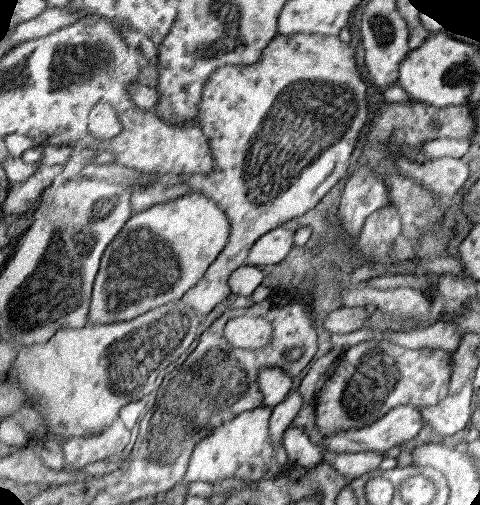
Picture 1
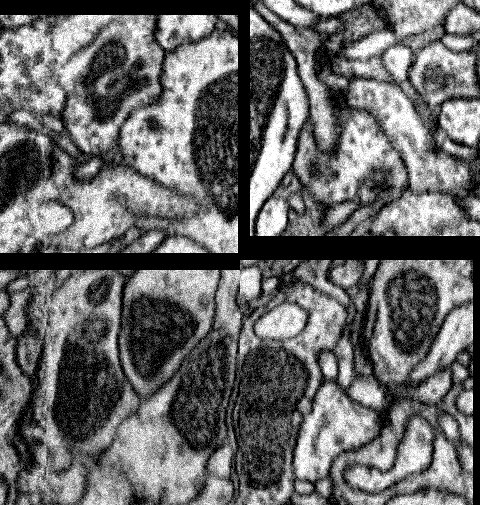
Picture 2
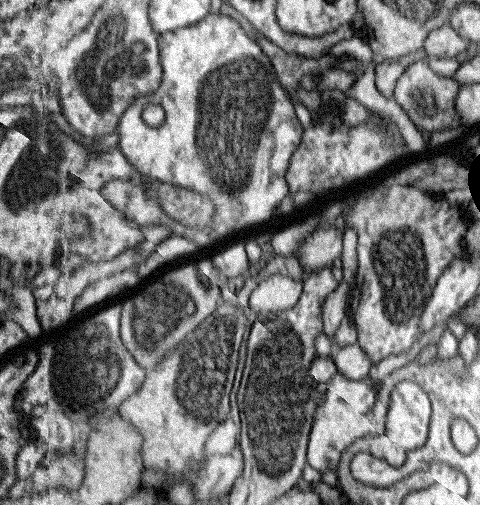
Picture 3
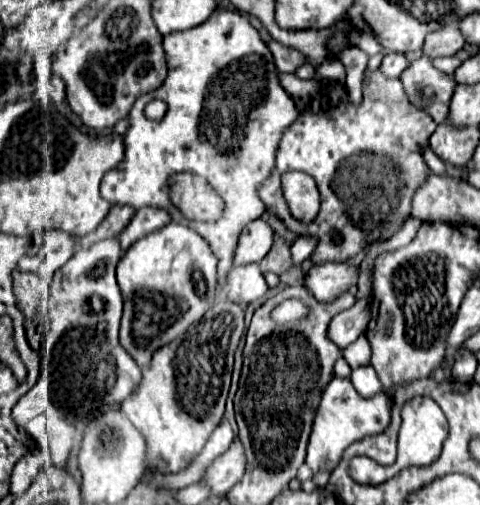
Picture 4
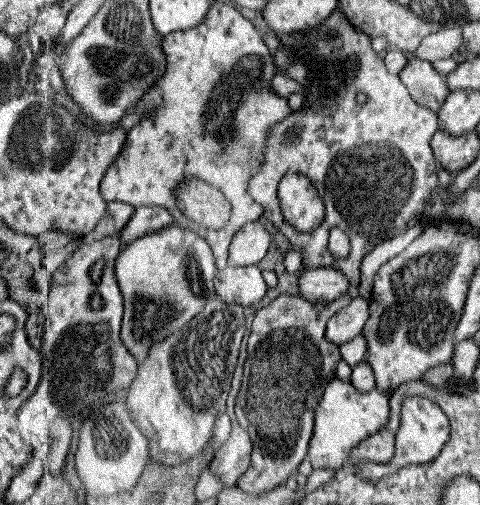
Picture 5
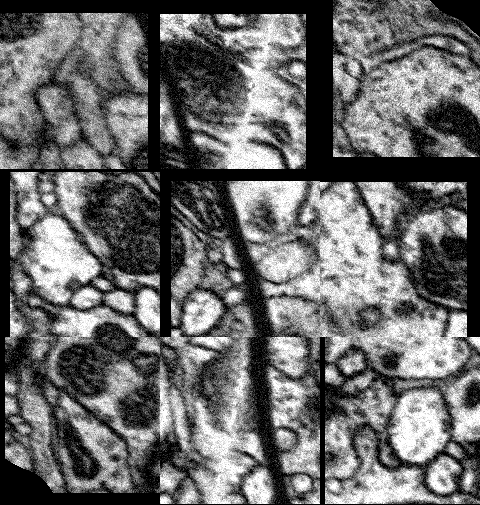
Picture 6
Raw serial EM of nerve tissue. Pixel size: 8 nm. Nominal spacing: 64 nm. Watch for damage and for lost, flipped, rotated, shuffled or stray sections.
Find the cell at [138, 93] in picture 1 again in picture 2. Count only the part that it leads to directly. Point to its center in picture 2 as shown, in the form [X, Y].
[94, 165]

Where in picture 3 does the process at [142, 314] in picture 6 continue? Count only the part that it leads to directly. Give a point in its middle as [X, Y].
[335, 307]

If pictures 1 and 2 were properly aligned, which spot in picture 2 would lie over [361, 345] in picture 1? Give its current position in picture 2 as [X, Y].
[384, 282]

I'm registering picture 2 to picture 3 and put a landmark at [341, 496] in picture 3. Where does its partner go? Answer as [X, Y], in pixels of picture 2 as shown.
[329, 504]

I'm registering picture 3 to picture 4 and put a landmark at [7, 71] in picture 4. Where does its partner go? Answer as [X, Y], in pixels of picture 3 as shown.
[2, 72]

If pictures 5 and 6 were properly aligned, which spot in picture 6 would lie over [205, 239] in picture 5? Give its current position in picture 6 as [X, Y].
[262, 241]

